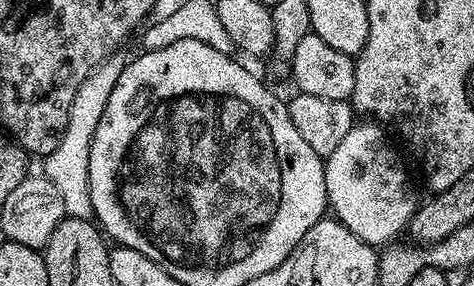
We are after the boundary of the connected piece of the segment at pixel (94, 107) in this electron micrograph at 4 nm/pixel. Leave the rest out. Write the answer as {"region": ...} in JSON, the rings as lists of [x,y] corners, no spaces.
{"region":[[[118,52],[111,54],[94,73],[86,77],[82,85],[83,90],[76,92],[72,112],[68,112],[65,136],[44,158],[44,176],[56,188],[56,192],[60,192],[60,200],[64,200],[67,218],[94,218],[92,192],[88,188],[88,152],[92,148],[92,136],[96,136],[96,124],[100,124],[100,116],[104,116],[108,96],[112,96],[112,88],[116,88],[116,80],[120,80],[120,72],[124,65],[124,58],[120,55]]]}

